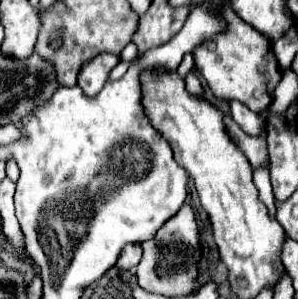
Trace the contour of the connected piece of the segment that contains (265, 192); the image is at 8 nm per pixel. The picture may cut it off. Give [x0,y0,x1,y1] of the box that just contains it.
[255,170,275,218]

